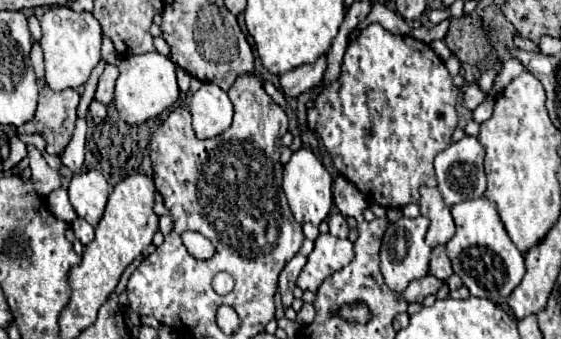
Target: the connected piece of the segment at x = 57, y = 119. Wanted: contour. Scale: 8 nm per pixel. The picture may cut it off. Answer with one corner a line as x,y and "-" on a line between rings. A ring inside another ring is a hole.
35,42
33,44
33,50
31,50
31,62
35,66
35,74
37,74
37,84
39,84
39,106
37,106
37,112
33,116
33,120
25,122
23,126
17,128
19,134
39,134
43,136
43,140
47,142
45,150
49,154
55,154
55,156
61,156
73,136
73,130
75,130
75,120
77,120
77,114
75,114
75,108
79,104
79,92
77,90
63,90
63,92
53,92
47,84
45,84
45,76
43,76
43,52
41,52
41,46

